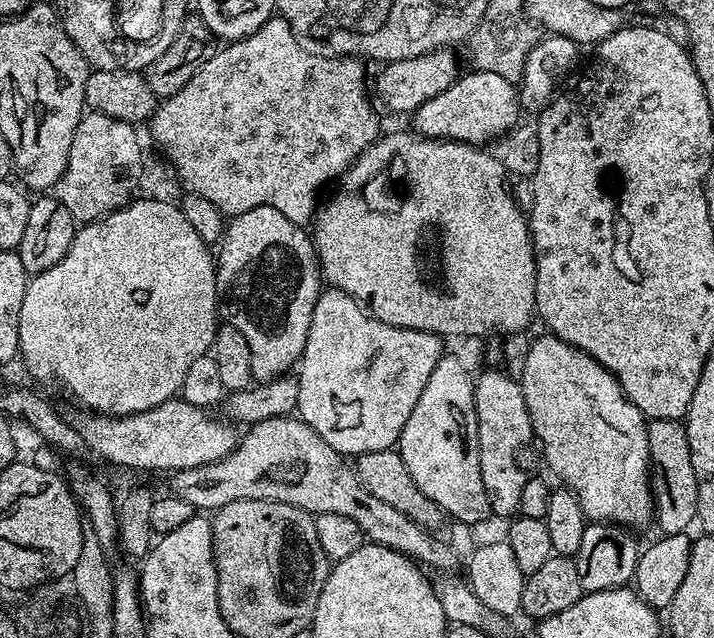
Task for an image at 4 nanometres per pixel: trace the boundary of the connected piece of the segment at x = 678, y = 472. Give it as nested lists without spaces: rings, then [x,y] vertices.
[[[648,420],[648,429],[646,430],[646,442],[648,443],[648,463],[650,465],[650,483],[652,485],[652,506],[654,509],[654,524],[661,529],[661,533],[669,532],[687,533],[688,527],[693,527],[696,520],[696,507],[698,506],[698,478],[694,478],[694,462],[690,462],[690,438],[686,434],[683,423],[679,420]]]

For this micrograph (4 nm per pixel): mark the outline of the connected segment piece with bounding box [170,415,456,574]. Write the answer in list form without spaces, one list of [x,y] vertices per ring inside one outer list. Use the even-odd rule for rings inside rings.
[[[295,415],[279,416],[278,418],[266,418],[262,422],[251,425],[248,432],[236,441],[236,449],[226,458],[218,462],[210,462],[202,466],[194,466],[186,470],[178,470],[171,473],[171,495],[182,498],[182,502],[190,502],[194,510],[215,510],[222,506],[230,506],[230,502],[242,502],[243,500],[273,500],[300,508],[303,512],[310,512],[316,516],[322,514],[342,514],[356,523],[365,541],[381,544],[395,552],[402,552],[405,556],[421,565],[429,564],[437,568],[437,573],[448,574],[456,564],[456,552],[444,540],[439,540],[439,535],[433,534],[429,529],[418,526],[402,510],[394,510],[390,502],[382,502],[374,498],[362,486],[362,482],[356,477],[355,467],[345,457],[341,456],[330,442],[326,442],[319,436],[309,424]]]

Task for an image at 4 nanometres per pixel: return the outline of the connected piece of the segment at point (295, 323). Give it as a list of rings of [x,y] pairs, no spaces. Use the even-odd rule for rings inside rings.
[[[258,206],[227,221],[215,261],[218,312],[227,324],[246,337],[246,343],[250,346],[253,381],[273,380],[291,373],[304,352],[310,318],[322,291],[320,262],[316,258],[311,235],[301,225],[290,222],[286,214],[270,206]]]

